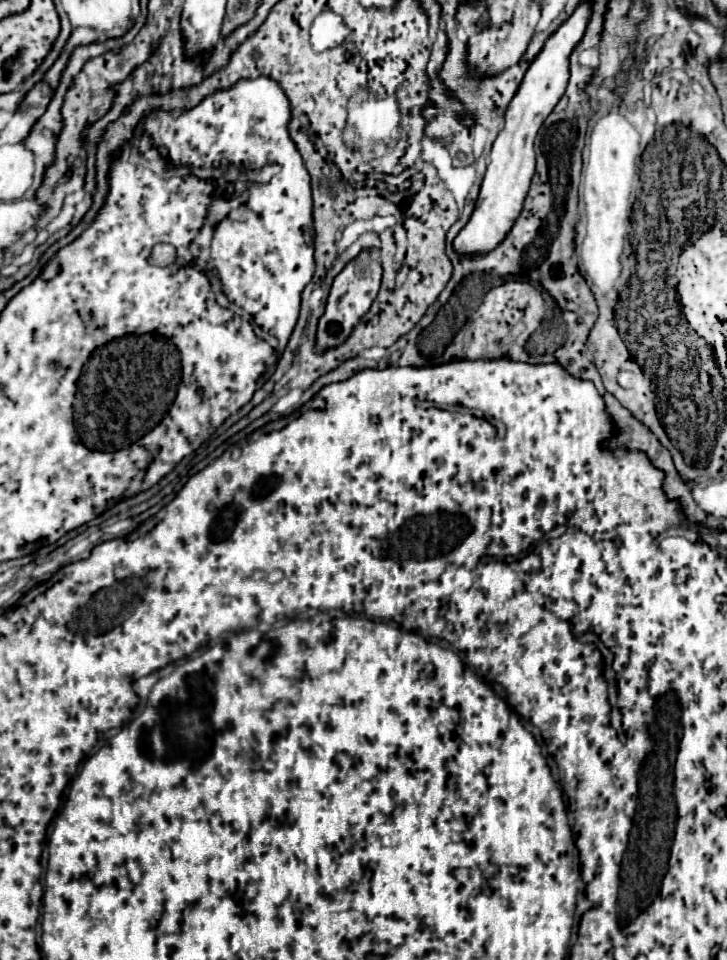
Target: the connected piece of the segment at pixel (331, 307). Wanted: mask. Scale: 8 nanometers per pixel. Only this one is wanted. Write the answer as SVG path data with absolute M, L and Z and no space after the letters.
M363 250L333 280L327 308L325 308L325 314L321 316L319 328L317 328L317 350L323 352L323 350L339 346L341 342L347 340L353 326L361 320L361 316L369 310L371 302L377 298L379 286L381 286L381 264L371 262L371 254L367 250Z

